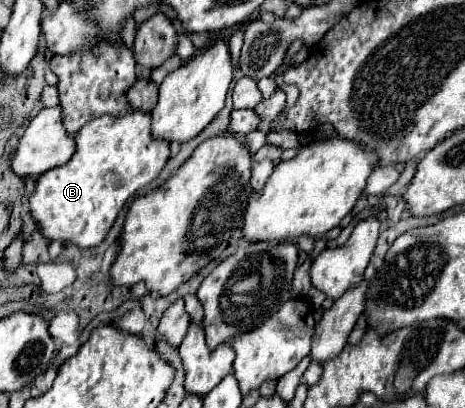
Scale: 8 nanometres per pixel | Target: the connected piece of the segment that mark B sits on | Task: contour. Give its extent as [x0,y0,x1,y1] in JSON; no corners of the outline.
[30,111,170,249]

